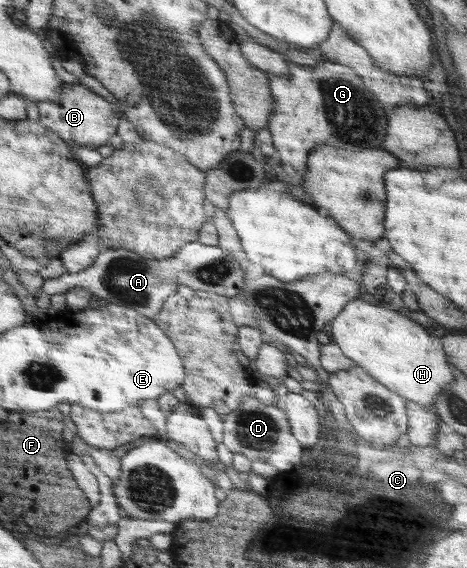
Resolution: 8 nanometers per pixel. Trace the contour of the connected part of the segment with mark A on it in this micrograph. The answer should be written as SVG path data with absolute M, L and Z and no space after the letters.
M198 240L184 244L176 255L164 259L139 257L127 249L106 249L105 254L101 253L95 264L83 272L65 273L63 276L45 280L35 297L41 294L63 294L75 287L81 287L107 302L128 305L153 320L161 310L164 300L177 293L179 284L185 284L194 291L203 290L210 297L218 294L233 297L243 290L244 282L247 282L245 273L246 270L241 268L240 262L234 256L221 250L219 246L208 246Z

